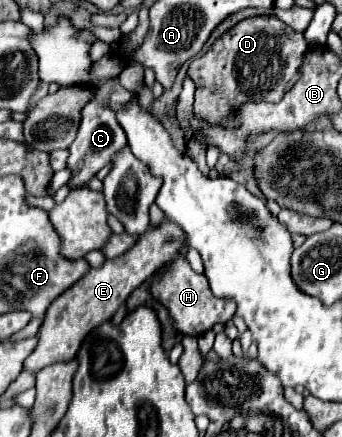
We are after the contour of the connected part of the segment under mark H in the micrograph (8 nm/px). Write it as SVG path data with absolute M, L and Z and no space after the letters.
M175 258L171 268L163 276L157 276L153 280L151 292L171 312L175 328L187 336L201 336L203 332L211 330L217 322L227 322L235 314L233 300L215 298L213 292L209 292L209 282L205 280L205 274L195 274L185 258Z

